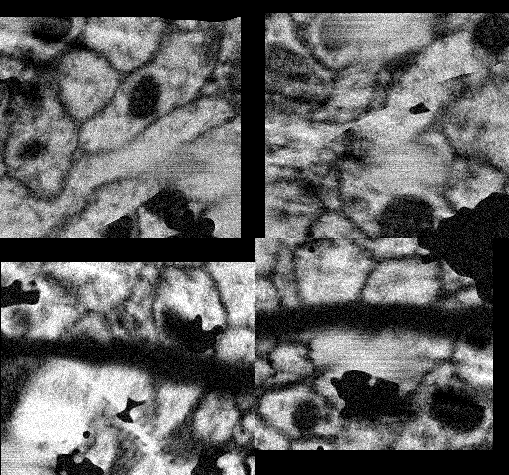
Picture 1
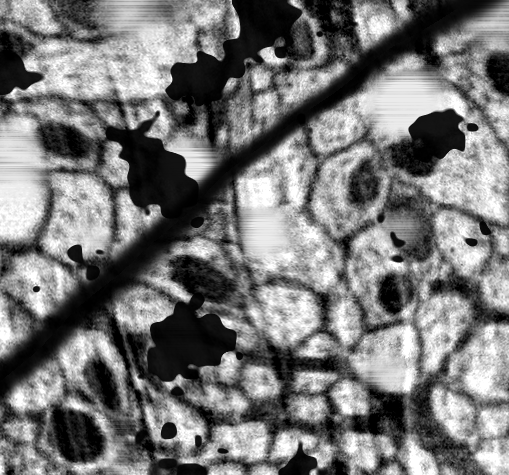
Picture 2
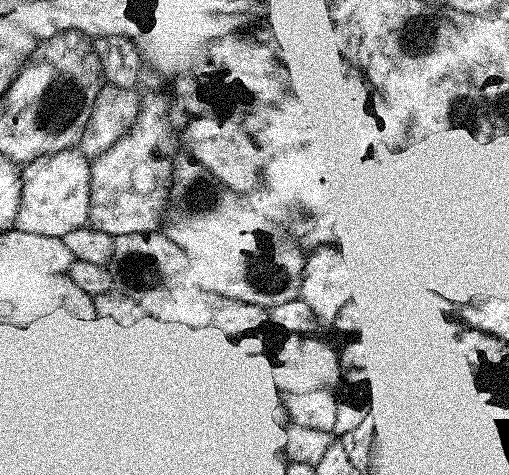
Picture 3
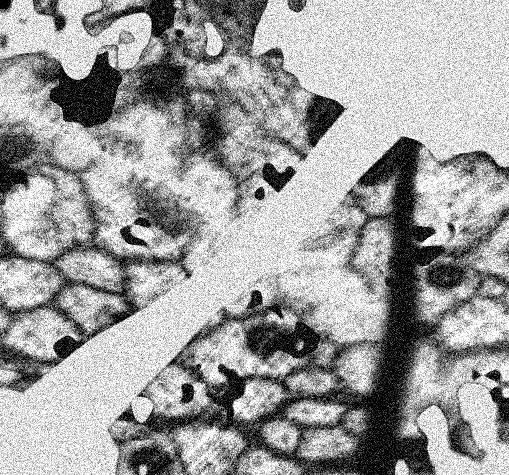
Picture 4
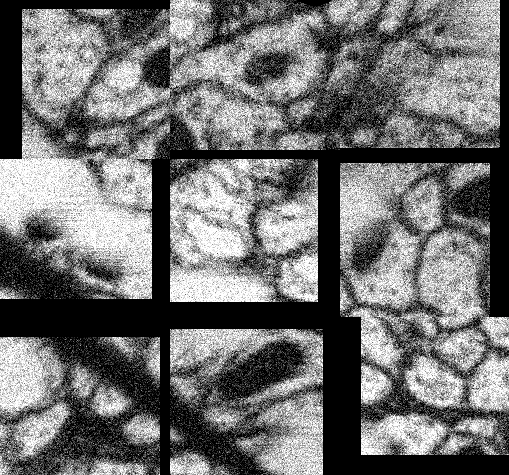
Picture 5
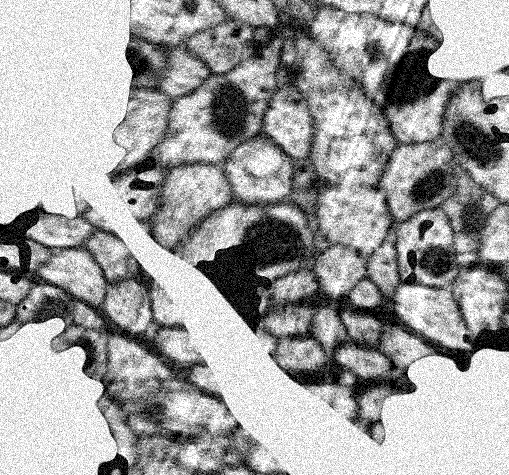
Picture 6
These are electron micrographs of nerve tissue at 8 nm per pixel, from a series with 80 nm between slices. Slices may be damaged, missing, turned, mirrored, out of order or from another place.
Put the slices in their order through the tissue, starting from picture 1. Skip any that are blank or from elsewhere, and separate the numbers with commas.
1, 4, 6, 5, 2, 3

